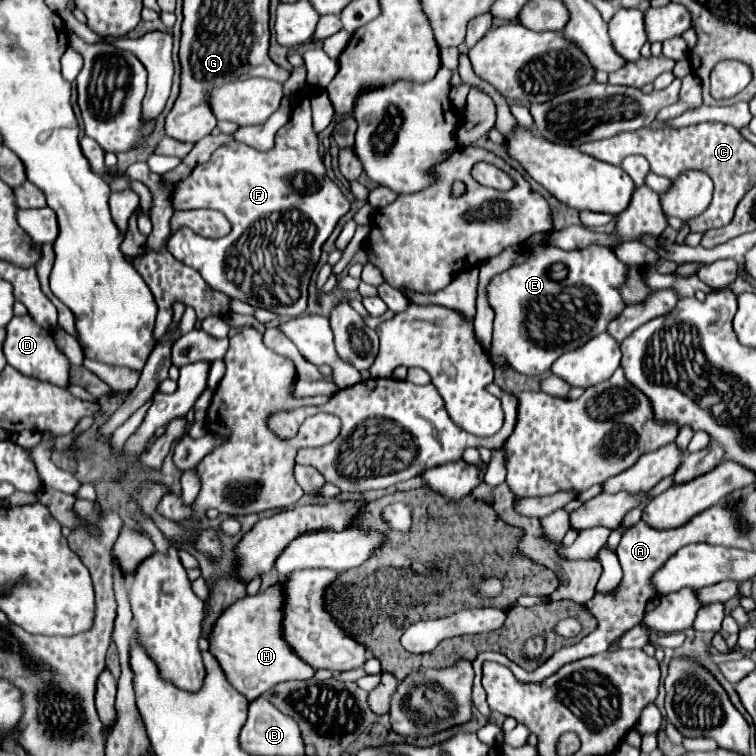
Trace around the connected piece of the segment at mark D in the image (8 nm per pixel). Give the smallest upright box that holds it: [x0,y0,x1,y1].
[4,316,68,386]

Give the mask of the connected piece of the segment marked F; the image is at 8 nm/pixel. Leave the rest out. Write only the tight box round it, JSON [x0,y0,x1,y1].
[168,96,350,318]

